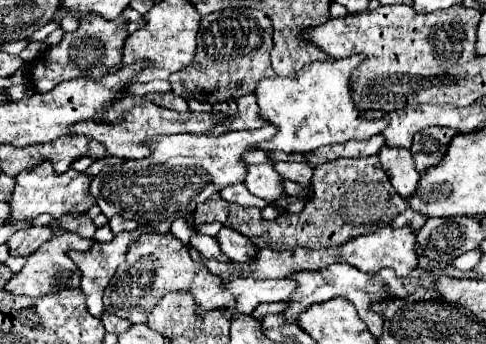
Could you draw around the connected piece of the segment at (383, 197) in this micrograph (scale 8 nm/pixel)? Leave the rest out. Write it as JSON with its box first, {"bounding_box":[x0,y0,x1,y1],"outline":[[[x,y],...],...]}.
{"bounding_box":[195,157,405,251],"outline":[[[361,157],[361,159],[335,159],[325,165],[315,167],[313,173],[313,195],[305,203],[305,209],[297,215],[283,211],[277,219],[265,221],[259,217],[257,207],[241,207],[227,203],[221,195],[209,197],[209,201],[197,205],[195,223],[213,223],[219,221],[225,227],[239,231],[249,237],[255,247],[271,247],[277,251],[293,247],[337,247],[359,235],[369,235],[381,227],[387,227],[393,217],[405,211],[405,199],[397,195],[389,183],[387,173],[381,169],[379,157]]]}

